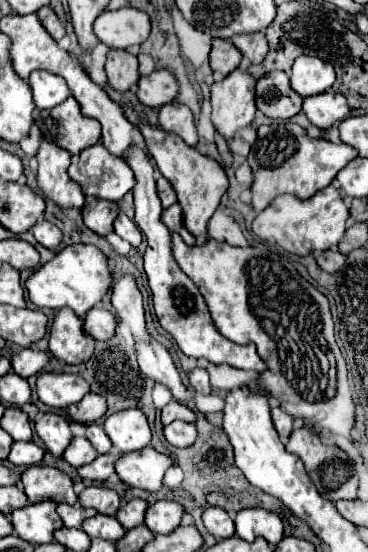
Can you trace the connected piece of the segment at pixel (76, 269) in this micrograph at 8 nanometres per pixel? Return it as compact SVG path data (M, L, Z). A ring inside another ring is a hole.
M71 244L57 252L53 260L37 268L29 280L25 282L29 300L39 308L53 308L59 310L63 306L69 306L77 316L85 318L85 314L101 302L101 298L109 292L113 282L113 274L107 266L107 256L91 244Z

